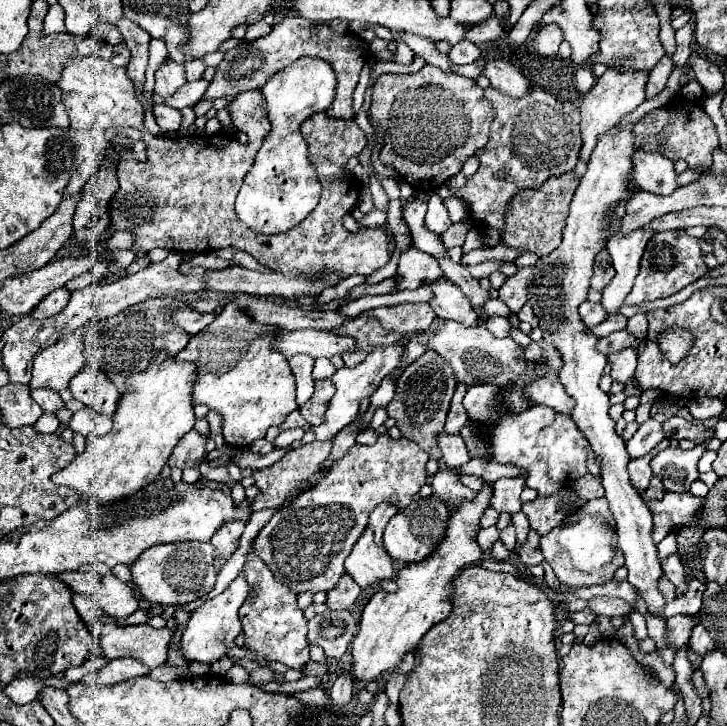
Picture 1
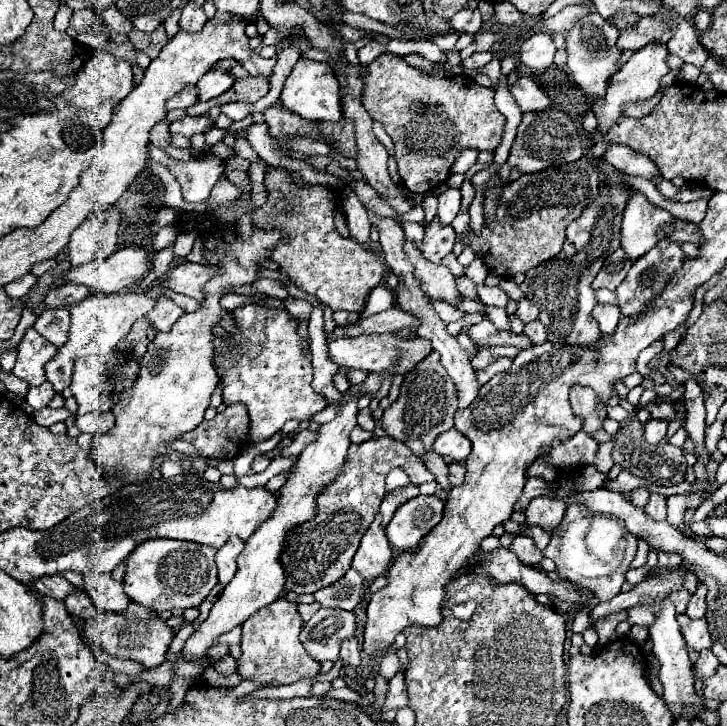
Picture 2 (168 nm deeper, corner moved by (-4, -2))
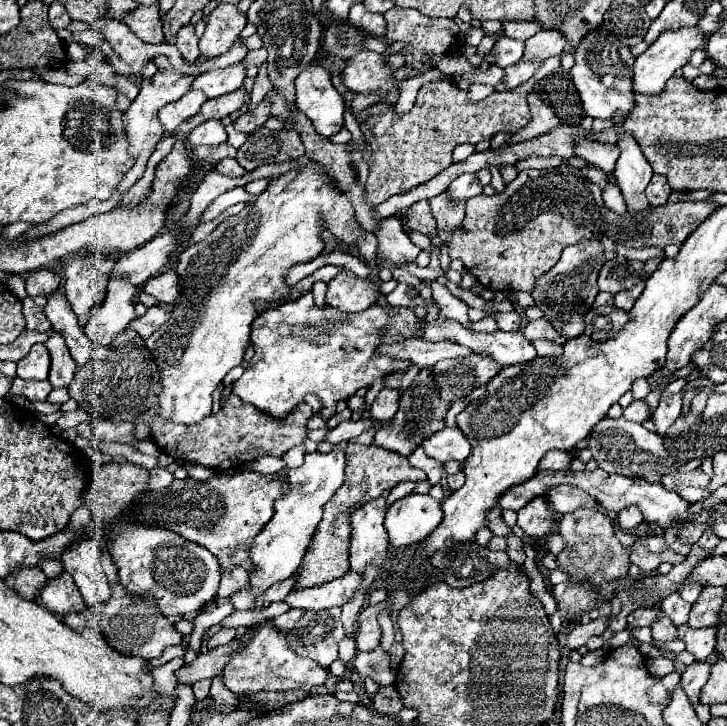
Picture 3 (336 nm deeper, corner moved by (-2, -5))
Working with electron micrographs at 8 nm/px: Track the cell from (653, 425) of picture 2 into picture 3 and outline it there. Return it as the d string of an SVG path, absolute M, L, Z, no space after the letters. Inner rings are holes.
M682 393L670 395L660 401L658 409L652 415L652 421L658 429L658 435L666 435L666 429L678 419L680 411L682 411Z

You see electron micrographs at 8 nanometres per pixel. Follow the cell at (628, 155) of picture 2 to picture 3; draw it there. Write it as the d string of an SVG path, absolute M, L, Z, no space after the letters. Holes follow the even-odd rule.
M576 137L574 141L574 155L588 161L588 165L594 165L606 173L614 171L614 163L618 159L618 147L606 145L590 137Z

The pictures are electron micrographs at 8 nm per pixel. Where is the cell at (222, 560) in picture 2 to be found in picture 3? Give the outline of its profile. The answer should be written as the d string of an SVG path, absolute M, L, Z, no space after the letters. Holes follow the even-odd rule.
M234 567L230 571L222 571L222 581L220 581L218 597L232 597L236 591L246 589L246 585L250 585L246 569Z

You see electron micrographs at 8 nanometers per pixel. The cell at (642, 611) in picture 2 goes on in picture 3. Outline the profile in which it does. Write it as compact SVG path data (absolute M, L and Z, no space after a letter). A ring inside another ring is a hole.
M662 613L662 615L660 615L660 619L652 625L652 635L654 635L654 639L656 639L656 641L662 641L662 643L678 639L678 631L676 631L674 623L672 623L672 621L670 621L670 617L666 617L664 613Z

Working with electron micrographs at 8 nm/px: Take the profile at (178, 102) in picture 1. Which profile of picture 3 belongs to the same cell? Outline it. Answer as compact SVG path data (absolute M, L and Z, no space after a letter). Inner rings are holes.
M236 63L232 67L226 67L226 69L214 69L214 71L208 71L208 73L202 73L198 75L190 89L198 89L198 91L204 91L208 99L212 97L220 97L224 93L230 93L230 91L236 91L238 87L242 87L242 81L246 77L246 69L244 69L244 63Z

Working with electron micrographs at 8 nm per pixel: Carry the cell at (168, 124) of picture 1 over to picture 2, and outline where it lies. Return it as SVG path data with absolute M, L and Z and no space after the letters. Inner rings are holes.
M184 116L170 124L170 132L178 132L182 136L192 136L196 132L206 132L210 126L208 116Z

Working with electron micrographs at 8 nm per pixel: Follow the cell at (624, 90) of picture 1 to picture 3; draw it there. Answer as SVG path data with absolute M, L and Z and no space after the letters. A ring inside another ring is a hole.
M682 27L678 31L662 33L642 55L636 57L636 63L634 63L634 91L646 93L646 95L660 93L664 89L666 81L674 75L674 71L688 63L692 51L696 51L704 45L704 39L706 39L706 33L698 27Z

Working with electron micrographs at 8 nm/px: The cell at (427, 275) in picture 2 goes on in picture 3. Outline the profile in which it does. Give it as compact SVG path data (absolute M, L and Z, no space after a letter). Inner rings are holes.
M388 217L380 221L374 237L378 239L376 257L388 259L392 263L406 263L414 259L414 251L420 251L408 237L408 233L402 229L402 223L398 217Z

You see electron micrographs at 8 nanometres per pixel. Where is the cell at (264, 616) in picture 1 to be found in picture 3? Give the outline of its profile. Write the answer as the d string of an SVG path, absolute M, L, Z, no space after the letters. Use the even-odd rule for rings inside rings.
M262 621L262 629L254 633L254 641L230 661L230 665L224 669L224 685L236 693L236 695L252 695L260 691L296 691L302 687L314 687L314 685L324 685L328 679L328 669L318 665L316 661L298 657L292 653L286 645L286 633L274 631L272 621Z

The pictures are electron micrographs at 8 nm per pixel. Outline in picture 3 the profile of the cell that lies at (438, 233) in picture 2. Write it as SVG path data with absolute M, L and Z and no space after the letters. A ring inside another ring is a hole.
M440 193L434 199L430 199L432 215L438 221L438 235L442 241L450 239L452 229L456 229L462 219L464 219L464 209L466 209L466 199L462 201L452 201L448 193Z

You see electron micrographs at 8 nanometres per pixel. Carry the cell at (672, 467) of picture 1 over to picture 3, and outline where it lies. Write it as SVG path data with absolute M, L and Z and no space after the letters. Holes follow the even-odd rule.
M604 417L590 431L590 437L586 437L586 441L588 441L588 449L592 451L592 457L596 459L598 467L604 471L622 473L630 477L640 475L642 479L648 479L648 481L660 481L664 473L674 469L674 459L664 449L662 437L656 433L650 433L646 427L642 427L642 423L632 423L624 417L618 417L618 419Z

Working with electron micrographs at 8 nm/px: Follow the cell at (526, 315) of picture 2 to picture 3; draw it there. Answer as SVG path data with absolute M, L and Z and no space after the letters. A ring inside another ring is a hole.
M538 319L538 321L528 321L522 329L524 337L528 337L528 341L534 341L534 339L548 339L548 341L554 341L554 343L560 343L564 345L568 339L562 335L544 319Z

